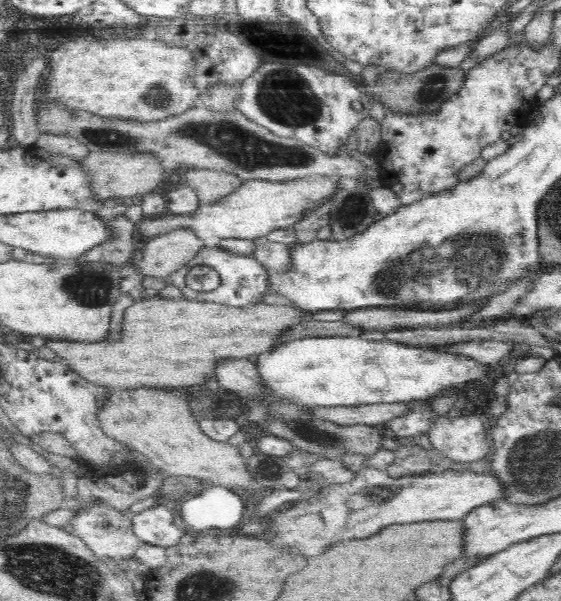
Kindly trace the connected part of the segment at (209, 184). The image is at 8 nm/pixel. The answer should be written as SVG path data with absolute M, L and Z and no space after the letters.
M190 168L181 182L194 190L202 204L211 205L240 188L244 180L224 171Z

